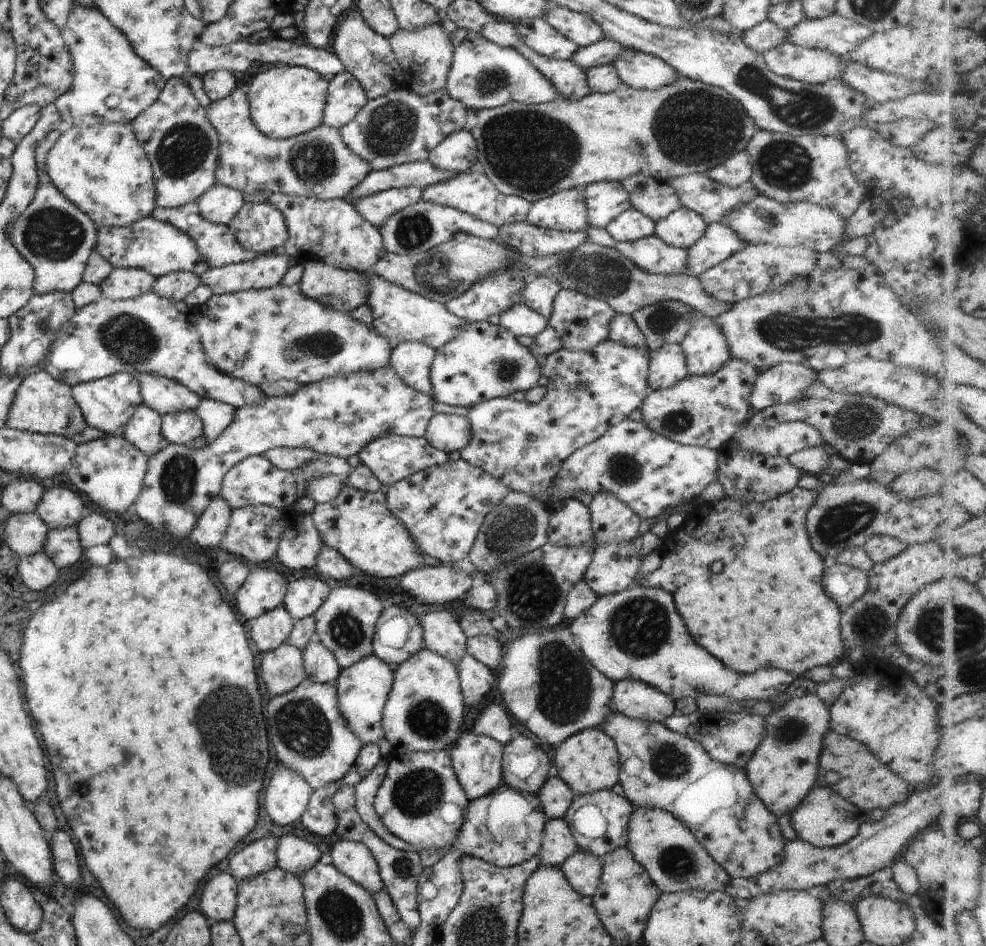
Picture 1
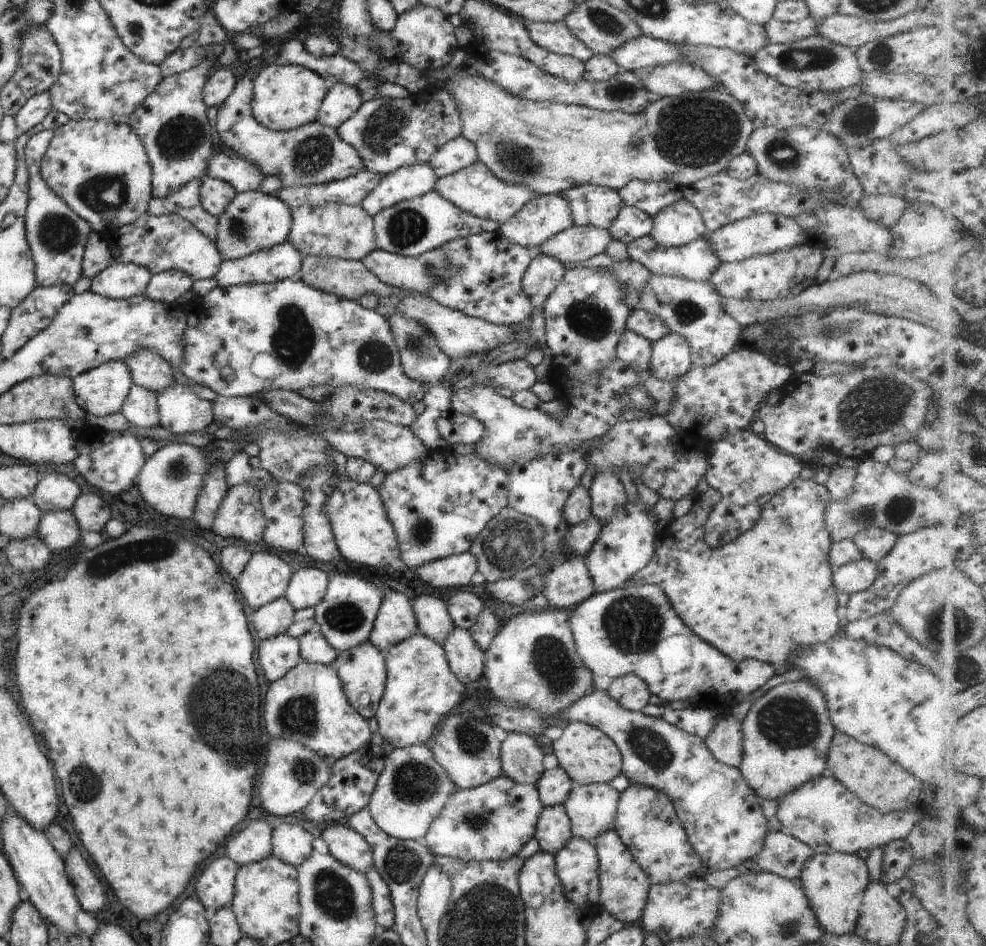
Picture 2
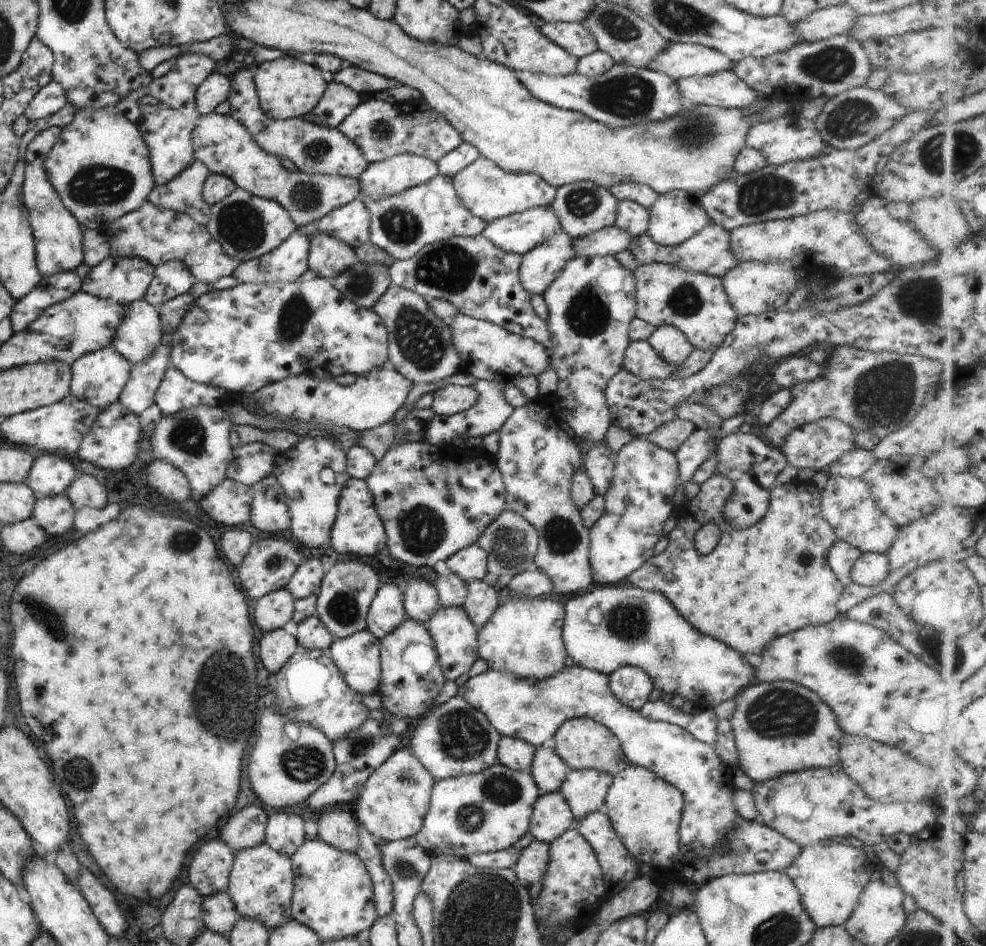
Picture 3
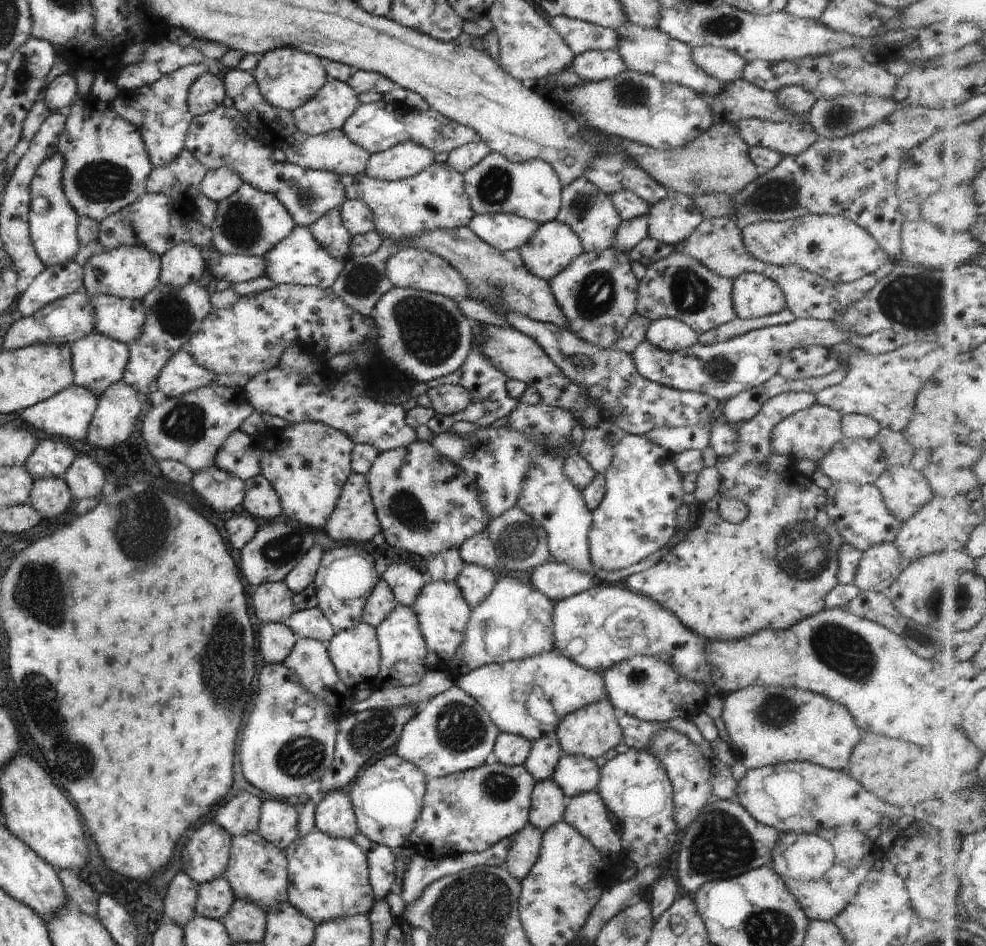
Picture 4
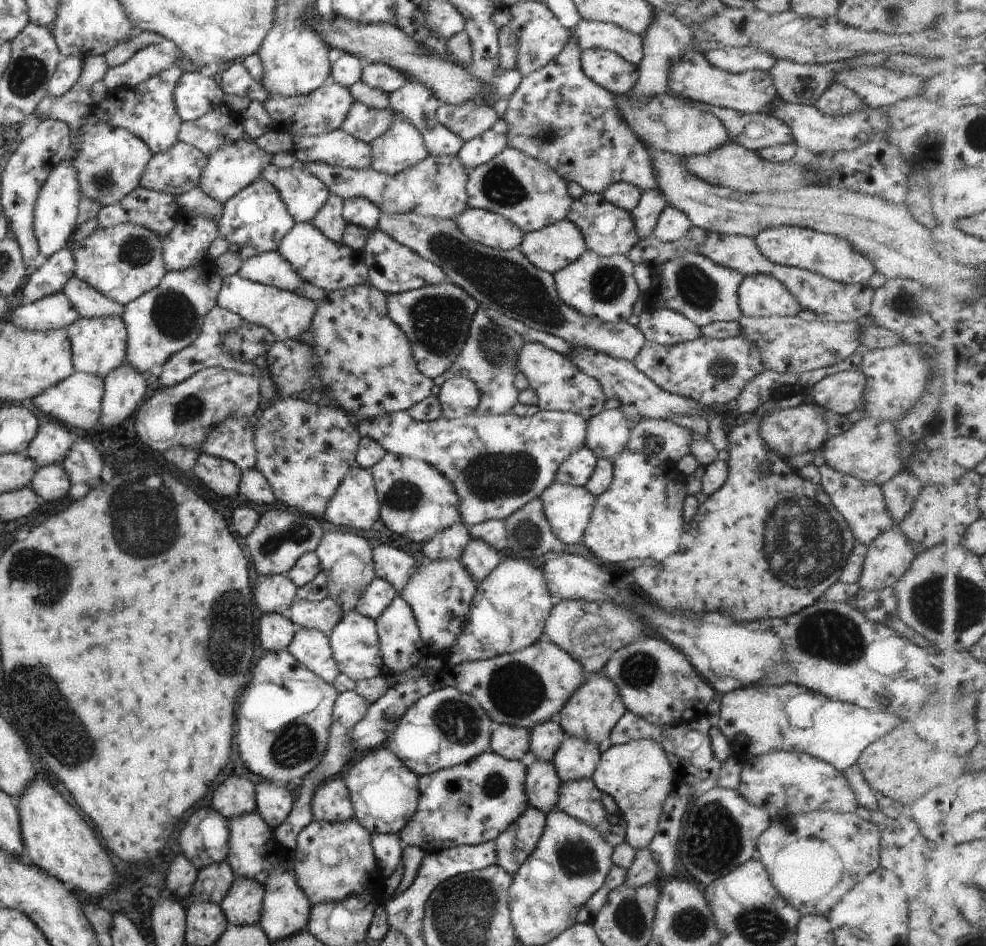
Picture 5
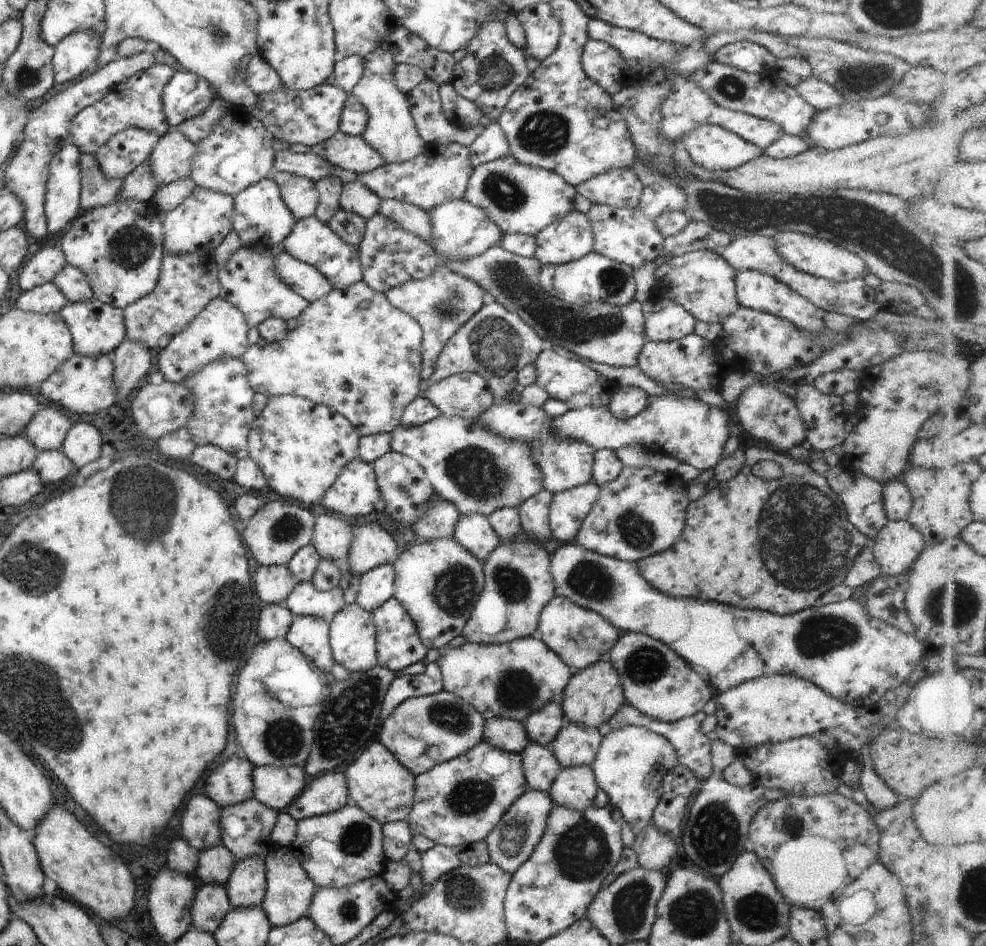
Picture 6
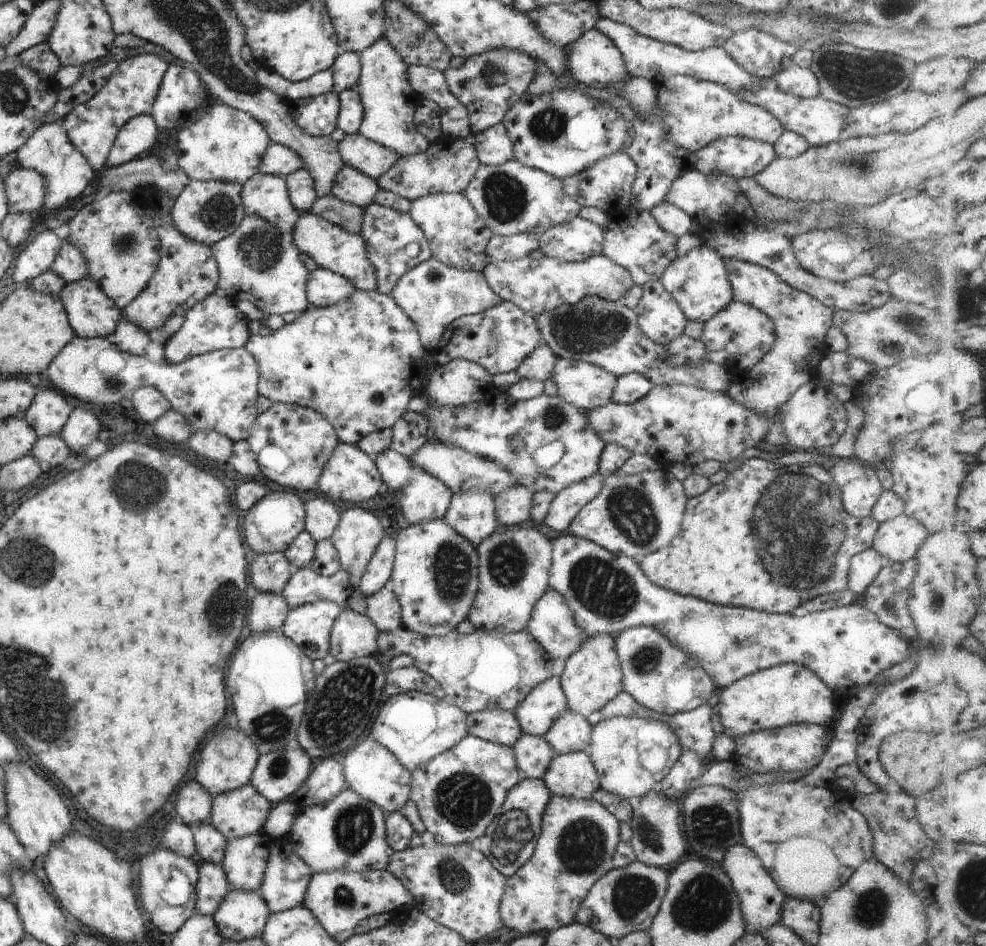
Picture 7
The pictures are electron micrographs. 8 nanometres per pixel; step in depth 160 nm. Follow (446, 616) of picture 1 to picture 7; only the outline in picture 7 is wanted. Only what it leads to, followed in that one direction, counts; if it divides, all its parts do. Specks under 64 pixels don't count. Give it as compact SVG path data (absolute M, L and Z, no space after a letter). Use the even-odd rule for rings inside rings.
M357 507L341 512L340 519L328 541L328 545L337 552L340 569L348 574L348 581L353 590L358 588L361 575L372 557L373 551L376 550L377 544L385 536L385 531L379 520L369 511Z

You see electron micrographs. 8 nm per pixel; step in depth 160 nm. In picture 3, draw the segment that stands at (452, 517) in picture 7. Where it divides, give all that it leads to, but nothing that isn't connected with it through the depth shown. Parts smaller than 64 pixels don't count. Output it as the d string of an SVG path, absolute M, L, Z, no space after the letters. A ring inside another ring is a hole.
M470 580L465 582L465 600L461 608L475 629L481 628L485 620L495 612L498 604L498 593L495 587L489 586L486 580Z

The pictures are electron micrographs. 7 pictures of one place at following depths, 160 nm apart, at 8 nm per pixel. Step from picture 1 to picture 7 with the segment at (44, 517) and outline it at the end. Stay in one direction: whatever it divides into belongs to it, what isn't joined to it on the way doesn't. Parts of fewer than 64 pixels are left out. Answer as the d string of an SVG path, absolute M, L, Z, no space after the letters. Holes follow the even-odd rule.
M56 389L37 391L34 400L25 410L23 420L39 437L59 434L72 408L65 402L63 394Z

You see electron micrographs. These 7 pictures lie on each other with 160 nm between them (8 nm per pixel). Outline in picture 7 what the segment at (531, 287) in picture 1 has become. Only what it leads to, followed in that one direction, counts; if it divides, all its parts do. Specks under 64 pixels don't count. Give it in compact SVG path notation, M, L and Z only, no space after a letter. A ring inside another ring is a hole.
M579 216L538 234L538 248L542 254L566 263L601 255L602 242L603 229Z

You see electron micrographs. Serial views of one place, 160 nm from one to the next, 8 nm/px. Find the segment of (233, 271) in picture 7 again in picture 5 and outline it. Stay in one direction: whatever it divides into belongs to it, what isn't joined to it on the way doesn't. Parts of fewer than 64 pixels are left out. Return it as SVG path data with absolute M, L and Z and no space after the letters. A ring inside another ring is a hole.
M237 274L222 278L216 305L219 308L238 314L242 320L264 326L274 336L275 341L300 341L299 336L310 328L310 320L316 303L269 285L254 283Z

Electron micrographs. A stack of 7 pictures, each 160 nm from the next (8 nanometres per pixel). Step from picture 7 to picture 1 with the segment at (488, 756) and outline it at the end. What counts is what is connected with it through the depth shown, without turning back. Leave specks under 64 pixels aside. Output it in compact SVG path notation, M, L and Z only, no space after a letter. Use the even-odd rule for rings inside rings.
M501 783L488 795L468 801L457 840L451 848L497 867L518 865L539 852L545 821L536 794L519 792Z

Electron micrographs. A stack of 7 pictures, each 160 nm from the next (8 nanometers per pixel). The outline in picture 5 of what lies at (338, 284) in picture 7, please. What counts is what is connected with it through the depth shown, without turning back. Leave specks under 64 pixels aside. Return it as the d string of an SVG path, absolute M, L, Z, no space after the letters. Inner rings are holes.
M277 251L261 253L241 262L236 274L244 279L291 291L304 285L300 277Z

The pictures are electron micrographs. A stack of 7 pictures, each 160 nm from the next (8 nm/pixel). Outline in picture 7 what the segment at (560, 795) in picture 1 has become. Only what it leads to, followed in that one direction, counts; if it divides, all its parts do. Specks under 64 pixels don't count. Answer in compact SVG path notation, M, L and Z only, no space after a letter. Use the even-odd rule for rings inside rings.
M551 675L530 690L512 713L522 733L543 737L567 710L558 676Z

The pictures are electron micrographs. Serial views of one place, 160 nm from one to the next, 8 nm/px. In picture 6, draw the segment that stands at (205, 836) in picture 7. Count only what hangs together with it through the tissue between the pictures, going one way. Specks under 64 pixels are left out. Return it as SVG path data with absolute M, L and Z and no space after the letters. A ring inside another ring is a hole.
M221 843L199 851L193 874L196 884L223 887L234 863L235 858Z

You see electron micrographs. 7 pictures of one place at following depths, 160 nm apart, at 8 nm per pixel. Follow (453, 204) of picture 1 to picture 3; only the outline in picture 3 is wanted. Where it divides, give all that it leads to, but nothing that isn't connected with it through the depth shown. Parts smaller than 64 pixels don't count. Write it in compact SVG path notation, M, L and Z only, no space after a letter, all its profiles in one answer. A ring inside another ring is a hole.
M480 157L451 178L453 190L462 206L485 223L511 214L551 206L557 188L547 184L541 176L532 173L514 174L501 170L493 162Z

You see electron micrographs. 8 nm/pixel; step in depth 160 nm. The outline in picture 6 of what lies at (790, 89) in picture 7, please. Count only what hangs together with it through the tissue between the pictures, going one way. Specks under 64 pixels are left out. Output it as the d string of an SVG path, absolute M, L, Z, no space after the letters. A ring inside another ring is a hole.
M811 76L793 87L816 111L841 106L846 98L833 86Z

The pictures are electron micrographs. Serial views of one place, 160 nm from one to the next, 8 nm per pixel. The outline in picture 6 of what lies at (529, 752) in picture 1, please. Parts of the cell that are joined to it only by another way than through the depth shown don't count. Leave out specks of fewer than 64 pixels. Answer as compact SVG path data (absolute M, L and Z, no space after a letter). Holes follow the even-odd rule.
M501 717L484 720L482 740L499 750L516 755L530 744L522 723Z

